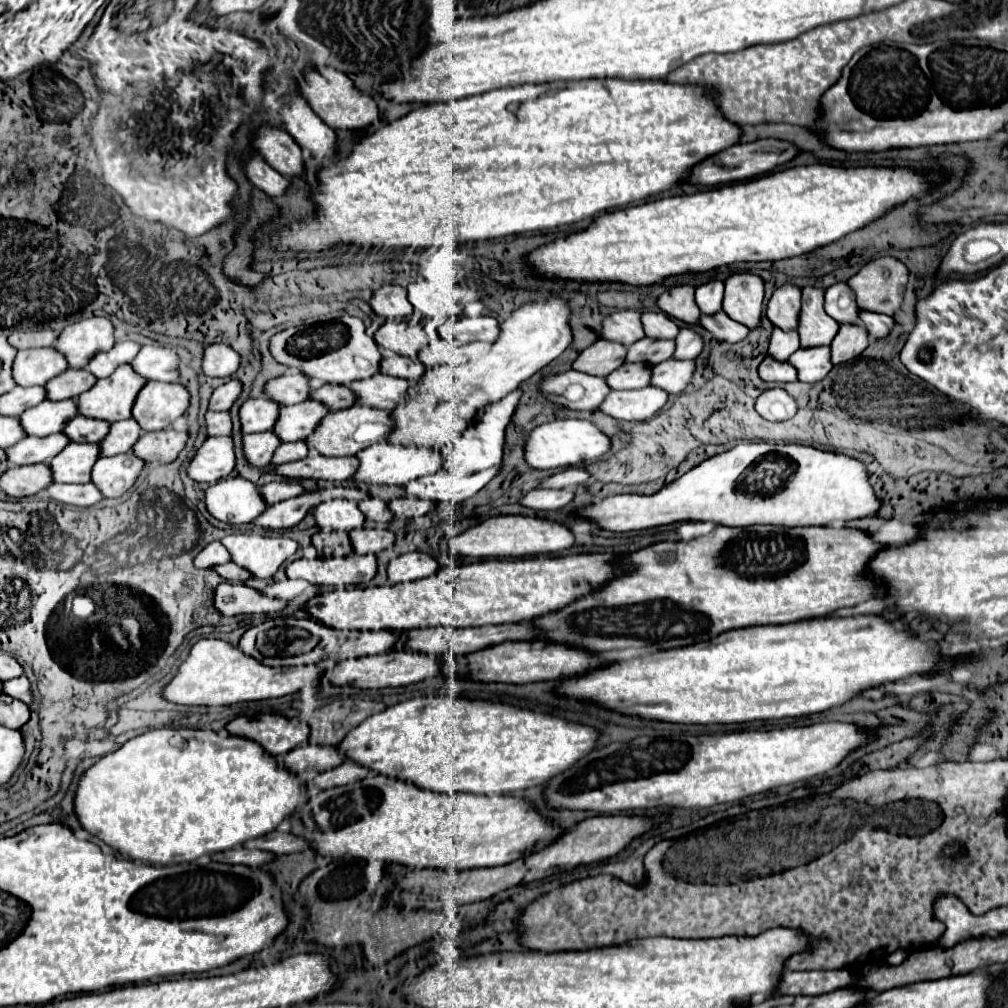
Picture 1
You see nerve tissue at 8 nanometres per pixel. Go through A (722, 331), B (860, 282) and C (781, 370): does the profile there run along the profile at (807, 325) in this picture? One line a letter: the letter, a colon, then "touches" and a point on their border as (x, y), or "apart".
A: apart
B: apart
C: apart

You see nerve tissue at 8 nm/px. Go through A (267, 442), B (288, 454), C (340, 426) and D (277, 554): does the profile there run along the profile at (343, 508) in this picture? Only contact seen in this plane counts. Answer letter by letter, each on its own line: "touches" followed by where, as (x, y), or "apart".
A: apart
B: apart
C: apart
D: apart

